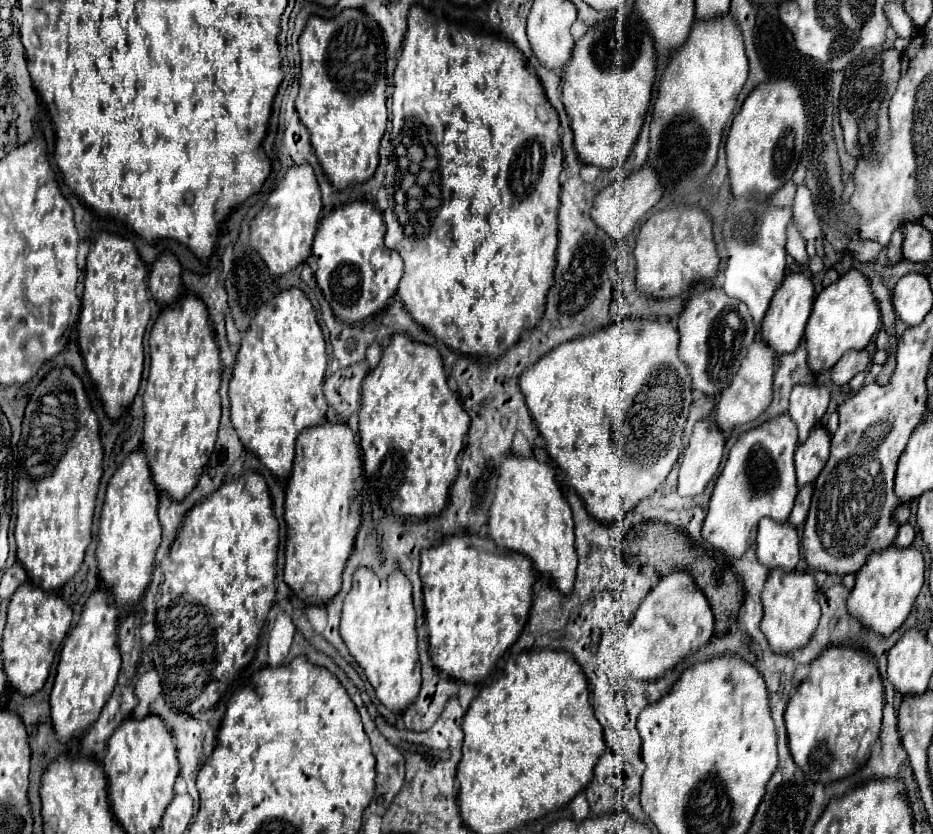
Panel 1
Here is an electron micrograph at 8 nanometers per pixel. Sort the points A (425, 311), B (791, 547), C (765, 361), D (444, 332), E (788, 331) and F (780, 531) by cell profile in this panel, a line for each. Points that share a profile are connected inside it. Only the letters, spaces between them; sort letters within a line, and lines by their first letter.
A D
B F
C
E

